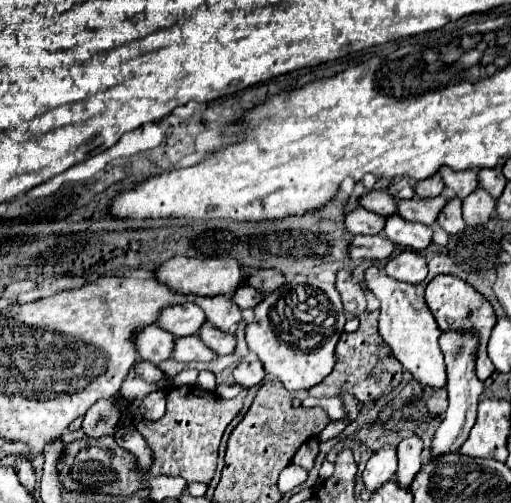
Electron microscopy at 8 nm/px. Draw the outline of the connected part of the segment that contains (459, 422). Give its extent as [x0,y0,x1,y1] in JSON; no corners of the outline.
[432,328,484,456]

